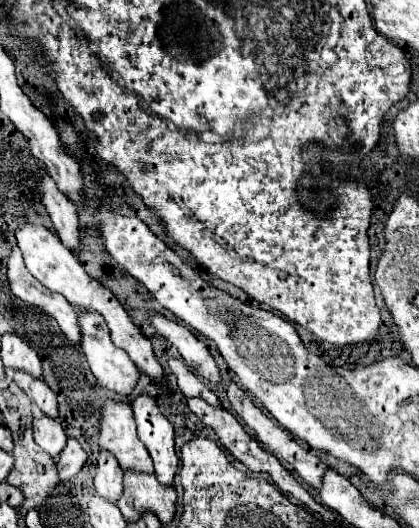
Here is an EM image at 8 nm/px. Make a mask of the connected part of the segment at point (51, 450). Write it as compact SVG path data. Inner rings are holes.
M39 416L33 418L33 434L35 434L35 442L55 460L55 456L59 456L59 452L65 448L67 436L63 426L49 416Z

